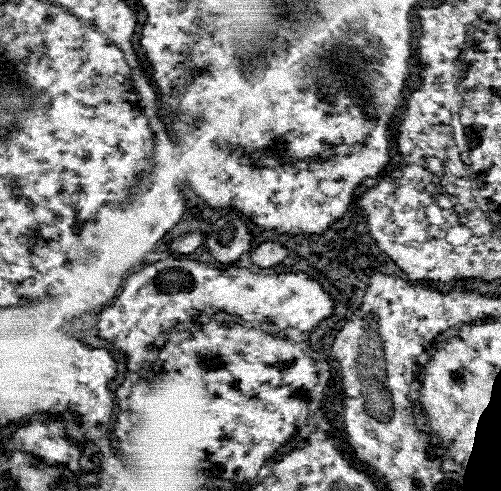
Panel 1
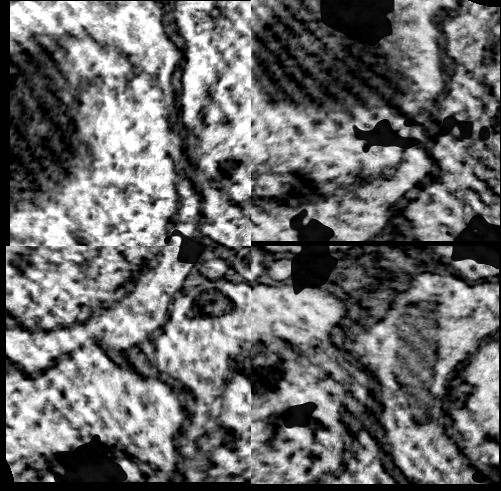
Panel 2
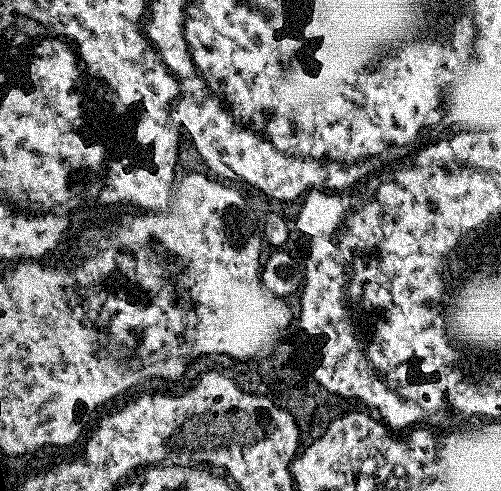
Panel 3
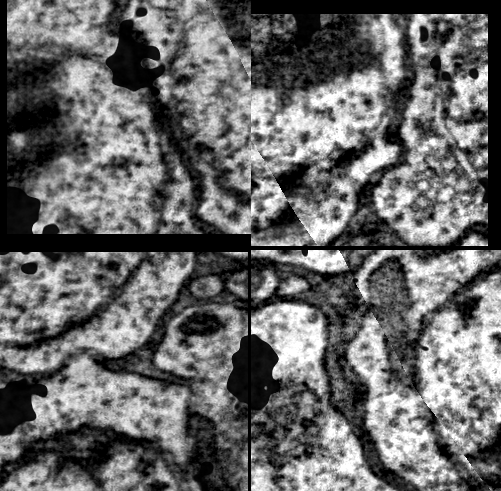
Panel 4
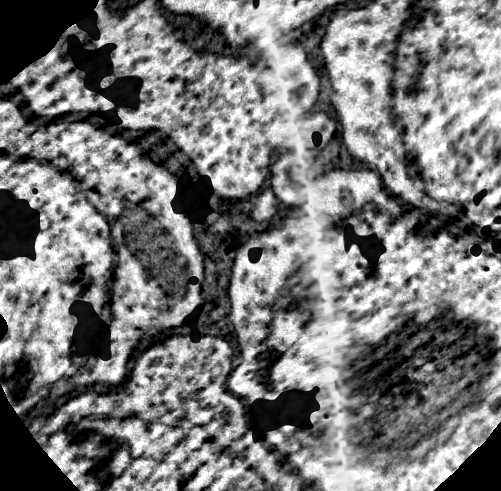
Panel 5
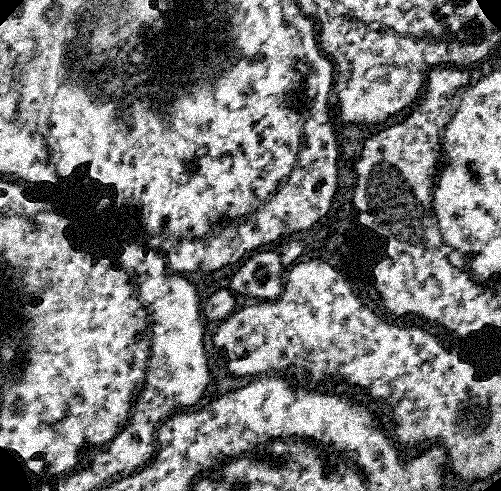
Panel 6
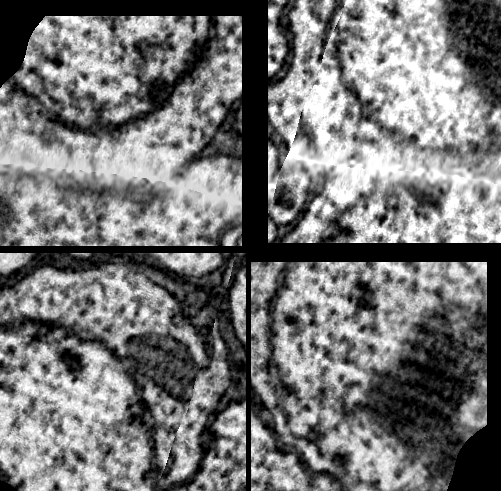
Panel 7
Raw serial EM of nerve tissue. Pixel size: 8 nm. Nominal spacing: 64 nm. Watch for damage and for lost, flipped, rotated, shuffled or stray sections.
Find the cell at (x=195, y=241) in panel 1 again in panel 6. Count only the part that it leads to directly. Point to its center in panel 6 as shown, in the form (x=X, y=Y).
(x=221, y=303)

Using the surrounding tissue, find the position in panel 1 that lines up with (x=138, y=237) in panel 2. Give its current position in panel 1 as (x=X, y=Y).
(x=91, y=200)

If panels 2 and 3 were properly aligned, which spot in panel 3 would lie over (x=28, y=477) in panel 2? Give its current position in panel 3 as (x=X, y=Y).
(x=54, y=49)

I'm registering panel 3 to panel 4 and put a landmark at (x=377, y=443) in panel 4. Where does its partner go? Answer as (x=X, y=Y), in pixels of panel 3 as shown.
(x=124, y=403)

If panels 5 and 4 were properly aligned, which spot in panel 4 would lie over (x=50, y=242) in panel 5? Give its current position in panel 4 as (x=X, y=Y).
(x=467, y=357)

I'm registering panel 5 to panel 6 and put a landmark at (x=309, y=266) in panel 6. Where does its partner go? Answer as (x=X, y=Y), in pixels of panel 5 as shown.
(x=241, y=183)

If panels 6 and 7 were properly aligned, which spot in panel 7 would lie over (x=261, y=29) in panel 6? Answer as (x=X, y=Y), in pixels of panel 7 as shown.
(x=360, y=442)

